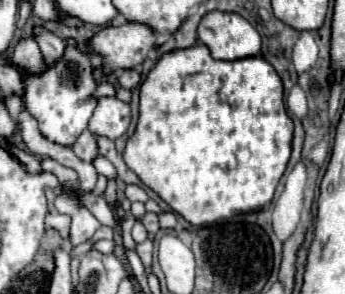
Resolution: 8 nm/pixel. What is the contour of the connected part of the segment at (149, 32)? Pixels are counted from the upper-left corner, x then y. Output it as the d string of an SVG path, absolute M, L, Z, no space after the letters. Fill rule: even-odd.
M129 21L119 27L105 27L93 39L93 49L103 57L105 71L133 69L147 59L147 53L155 49L157 33L145 25Z

